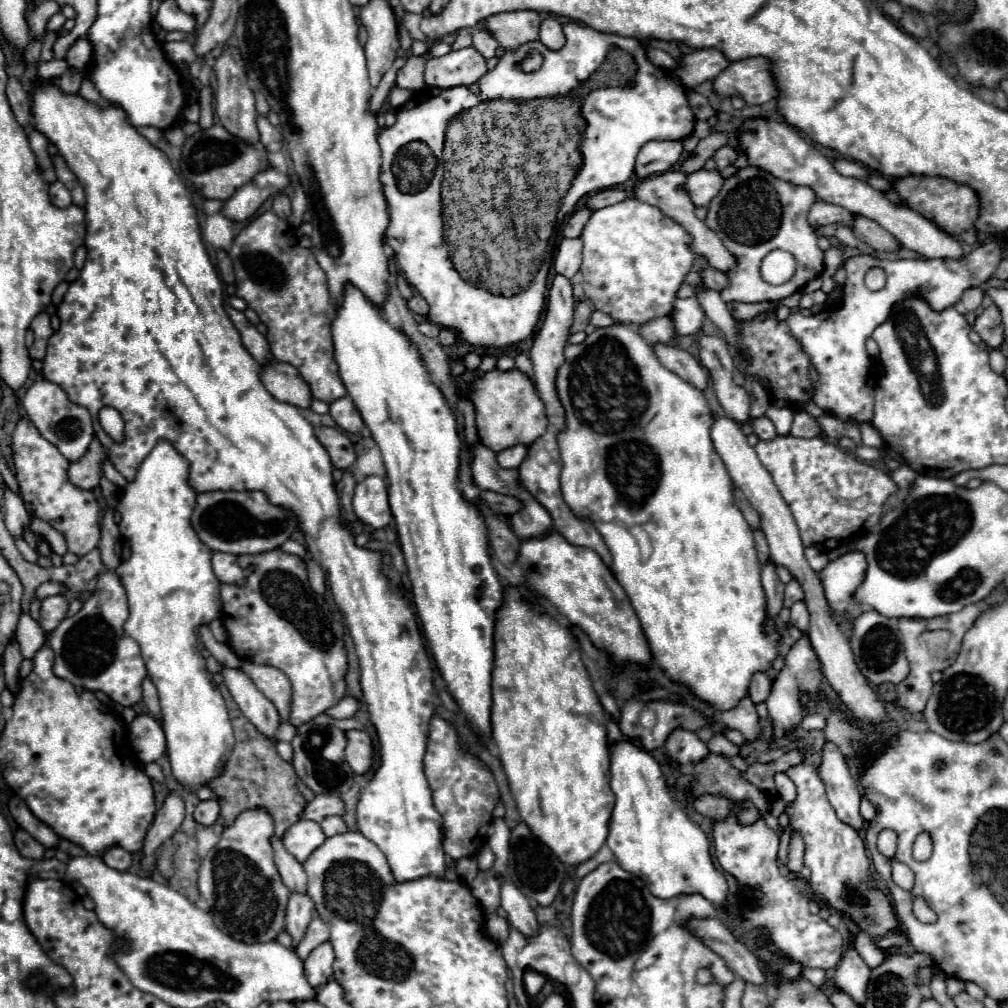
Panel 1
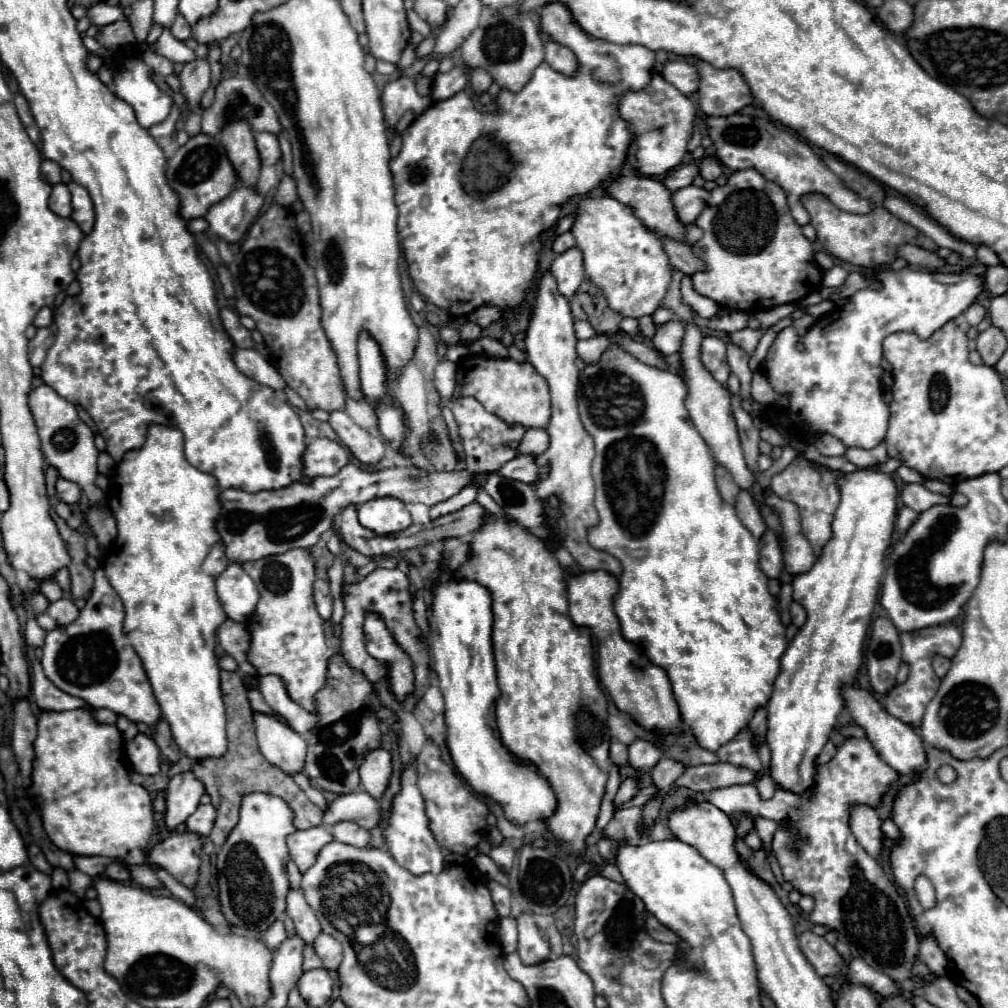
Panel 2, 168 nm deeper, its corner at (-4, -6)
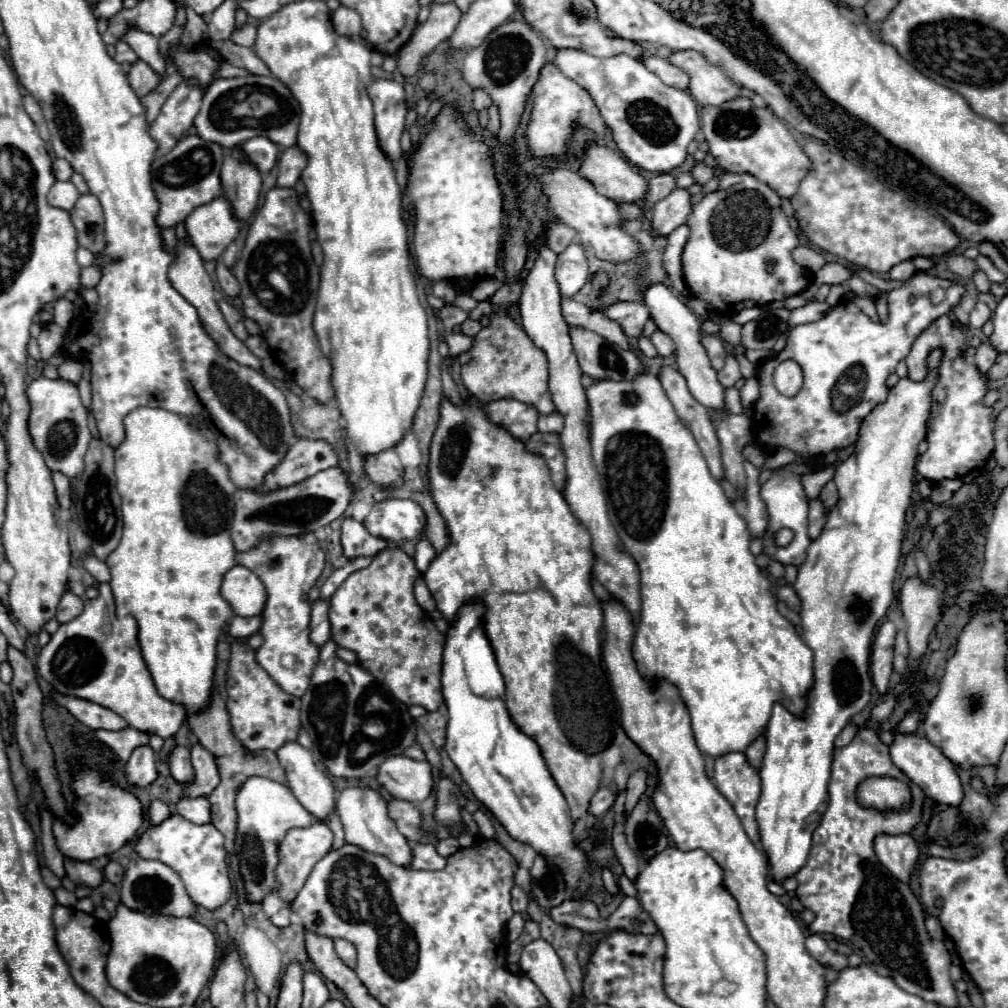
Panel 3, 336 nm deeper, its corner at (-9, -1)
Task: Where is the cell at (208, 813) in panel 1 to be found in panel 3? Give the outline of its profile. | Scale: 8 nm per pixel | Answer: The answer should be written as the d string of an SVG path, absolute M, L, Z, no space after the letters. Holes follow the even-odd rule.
M205 796L201 798L181 798L177 804L177 812L187 818L193 824L209 824L209 816L211 816L211 808L209 808L209 800Z

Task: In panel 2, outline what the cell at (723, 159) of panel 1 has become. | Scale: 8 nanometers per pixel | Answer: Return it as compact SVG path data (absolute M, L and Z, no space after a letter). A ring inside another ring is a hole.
M704 157L704 159L700 159L698 169L700 169L700 177L704 177L706 181L714 181L724 171L722 165L720 165L720 161L716 157Z

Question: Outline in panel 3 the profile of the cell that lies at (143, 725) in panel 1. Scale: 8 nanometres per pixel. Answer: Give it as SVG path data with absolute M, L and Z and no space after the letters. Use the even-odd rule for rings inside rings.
M139 746L133 750L127 766L127 780L133 786L147 786L157 778L157 764L155 764L155 752L151 746Z

